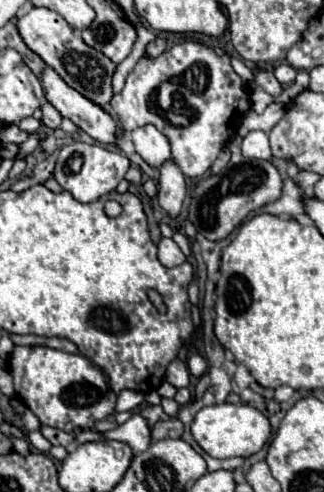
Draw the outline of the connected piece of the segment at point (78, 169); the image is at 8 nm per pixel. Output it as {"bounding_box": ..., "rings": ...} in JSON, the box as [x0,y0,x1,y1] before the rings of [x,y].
{"bounding_box":[55,141,131,203],"rings":[[[75,141],[61,149],[57,163],[55,163],[55,181],[65,191],[69,191],[77,201],[91,203],[91,201],[101,199],[103,195],[115,191],[119,181],[125,177],[129,165],[131,163],[123,153],[103,149],[101,145],[87,145],[87,143]]]}

